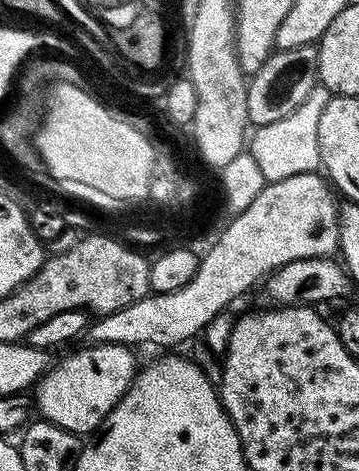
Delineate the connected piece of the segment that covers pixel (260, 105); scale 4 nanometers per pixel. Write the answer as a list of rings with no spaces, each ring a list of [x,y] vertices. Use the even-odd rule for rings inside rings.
[[[306,44],[296,48],[281,48],[272,52],[270,58],[248,79],[247,82],[247,118],[252,125],[268,124],[278,122],[280,118],[285,118],[309,98],[309,94],[317,87],[317,65],[319,62],[319,50],[316,45]]]

